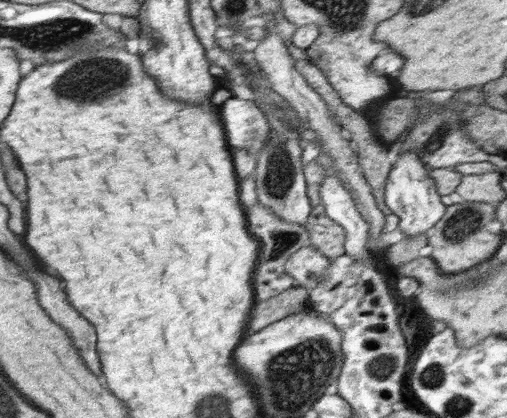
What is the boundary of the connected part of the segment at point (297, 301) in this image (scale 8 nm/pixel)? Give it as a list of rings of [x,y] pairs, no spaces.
[[[292,286],[274,295],[267,302],[258,303],[256,314],[252,317],[252,327],[248,335],[254,335],[262,329],[266,329],[272,323],[292,315],[296,308],[300,308],[305,301],[309,300],[309,290],[302,286]]]

